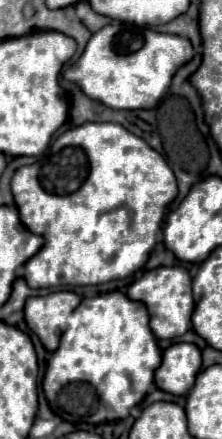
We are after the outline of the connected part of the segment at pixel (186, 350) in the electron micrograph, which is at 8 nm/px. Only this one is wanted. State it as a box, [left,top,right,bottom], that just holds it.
[156,343,202,395]

